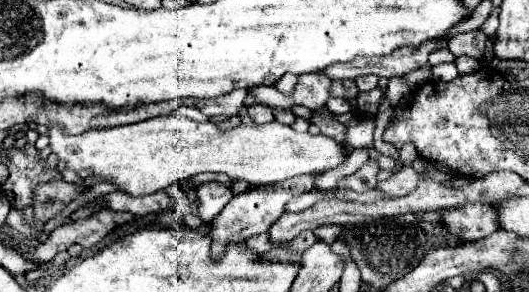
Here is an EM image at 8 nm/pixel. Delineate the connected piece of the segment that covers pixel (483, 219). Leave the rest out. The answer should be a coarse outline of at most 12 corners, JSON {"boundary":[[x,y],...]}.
{"boundary":[[484,203],[442,209],[440,223],[464,241],[498,229],[498,215]]}

